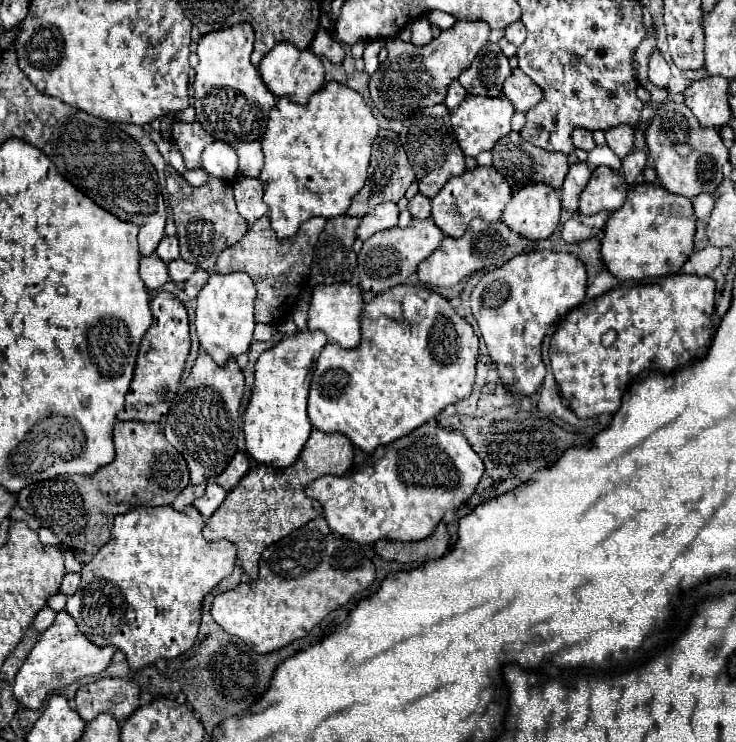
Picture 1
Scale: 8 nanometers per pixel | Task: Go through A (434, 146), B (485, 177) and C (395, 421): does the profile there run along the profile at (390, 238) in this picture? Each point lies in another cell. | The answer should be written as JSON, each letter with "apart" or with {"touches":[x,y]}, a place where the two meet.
{"A":"apart","B":{"touches":[437,226]},"C":{"touches":[393,287]}}

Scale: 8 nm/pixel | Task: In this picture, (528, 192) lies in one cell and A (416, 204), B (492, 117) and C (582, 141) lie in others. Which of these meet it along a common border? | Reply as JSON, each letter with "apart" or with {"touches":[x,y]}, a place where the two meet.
{"A":"apart","B":"apart","C":"apart"}

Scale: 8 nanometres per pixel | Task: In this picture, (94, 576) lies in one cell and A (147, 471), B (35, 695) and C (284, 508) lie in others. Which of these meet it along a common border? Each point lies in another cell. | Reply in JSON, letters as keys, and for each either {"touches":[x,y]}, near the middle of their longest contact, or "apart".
{"A":{"touches":[114,520]},"B":{"touches":[85,635]},"C":{"touches":[220,539]}}

